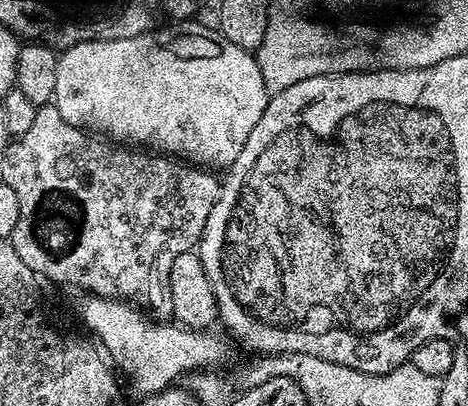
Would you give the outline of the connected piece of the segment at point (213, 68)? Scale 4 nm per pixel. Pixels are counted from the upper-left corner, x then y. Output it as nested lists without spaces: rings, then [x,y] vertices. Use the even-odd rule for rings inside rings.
[[[196,22],[181,23],[173,32],[153,30],[134,38],[87,40],[72,48],[63,49],[59,53],[58,83],[54,85],[54,103],[58,114],[62,114],[62,118],[66,118],[70,126],[78,126],[89,133],[99,134],[109,141],[119,142],[124,146],[139,146],[141,149],[151,150],[153,153],[163,154],[205,170],[228,169],[236,161],[238,154],[242,154],[242,146],[246,146],[246,138],[250,138],[250,130],[258,126],[258,118],[262,118],[266,110],[270,93],[253,53],[242,50],[242,46],[234,46],[234,42],[226,42],[226,38],[221,36],[215,27],[203,28],[200,24],[192,23]]]

